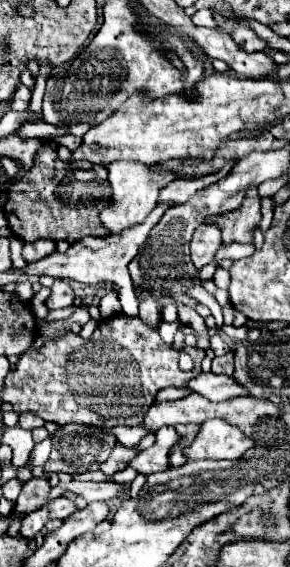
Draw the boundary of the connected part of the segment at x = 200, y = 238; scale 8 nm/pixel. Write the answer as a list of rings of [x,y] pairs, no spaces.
[[[201,224],[195,230],[191,242],[191,258],[197,268],[205,266],[215,260],[215,252],[221,246],[221,226],[219,224]]]

